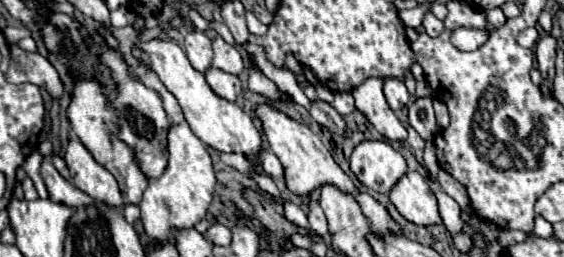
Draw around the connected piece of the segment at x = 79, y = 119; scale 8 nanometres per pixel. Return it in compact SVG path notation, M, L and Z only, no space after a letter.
M79 81L75 85L75 93L73 93L71 105L67 109L67 117L71 121L75 135L81 139L81 143L87 147L87 151L95 157L95 161L101 163L117 179L123 201L137 205L141 201L141 195L149 181L137 169L137 163L133 161L133 149L129 149L123 141L117 139L117 117L115 117L113 109L109 109L107 99L103 97L101 87L95 81Z

